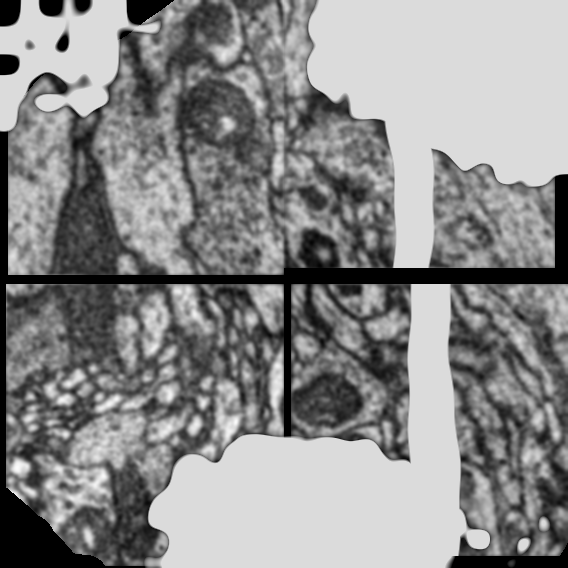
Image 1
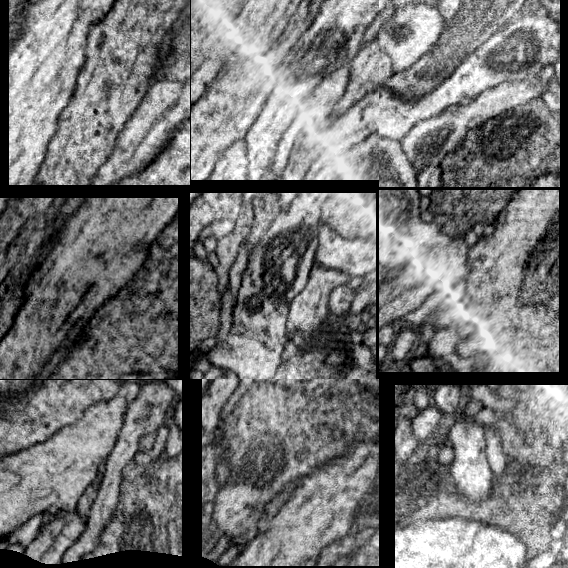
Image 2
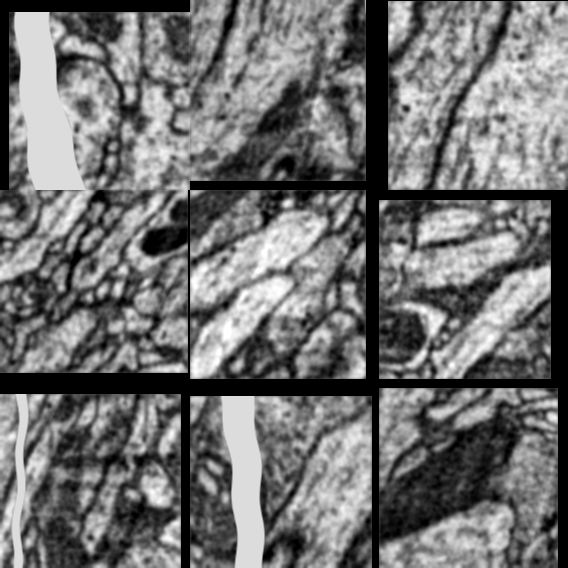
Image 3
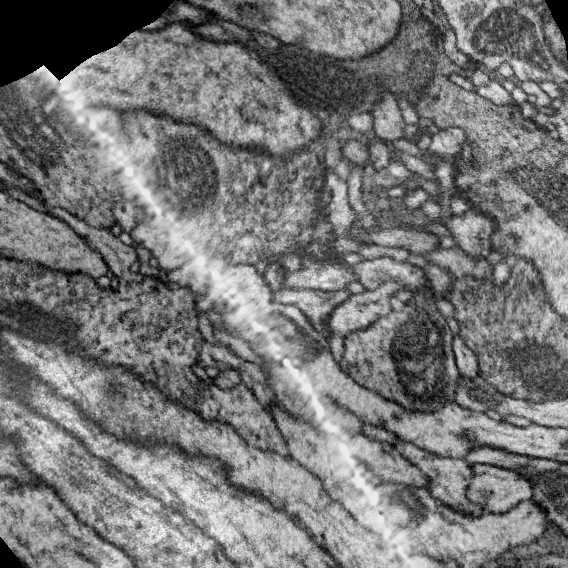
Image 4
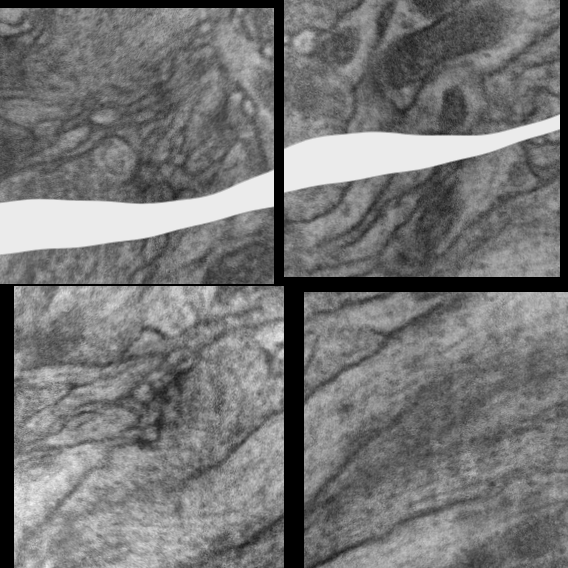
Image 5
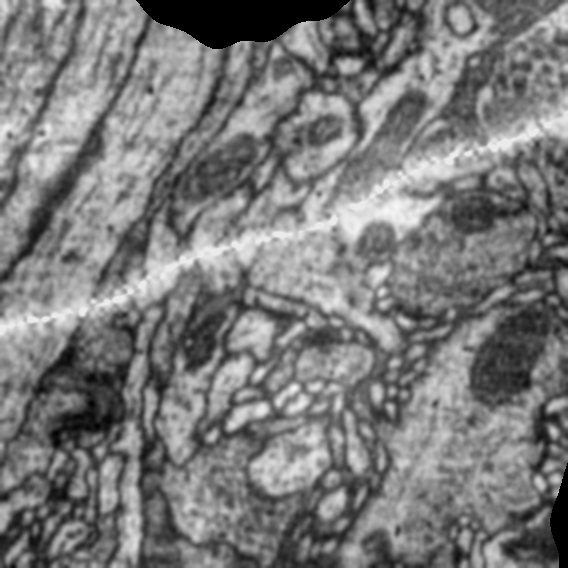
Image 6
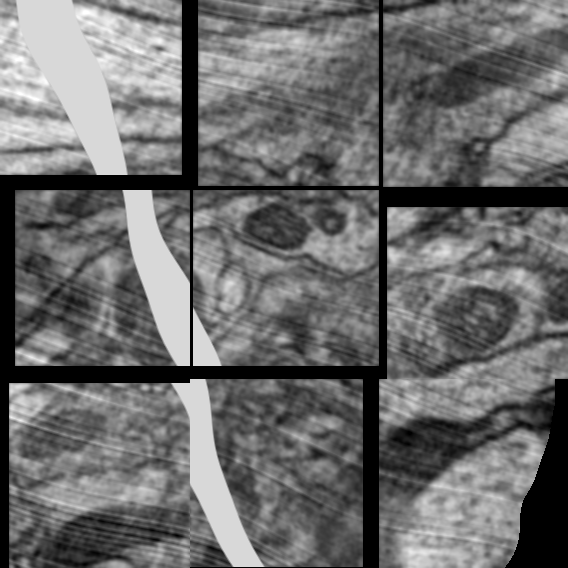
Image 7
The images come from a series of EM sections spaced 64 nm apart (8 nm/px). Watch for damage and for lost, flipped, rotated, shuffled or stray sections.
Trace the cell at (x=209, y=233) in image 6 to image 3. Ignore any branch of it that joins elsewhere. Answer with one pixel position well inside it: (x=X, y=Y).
(x=157, y=484)

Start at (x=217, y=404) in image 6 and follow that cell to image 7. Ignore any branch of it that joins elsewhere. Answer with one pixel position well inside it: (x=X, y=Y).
(x=258, y=264)

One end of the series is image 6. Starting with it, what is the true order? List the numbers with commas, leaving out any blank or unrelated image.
6, 5, 2, 4, 7, 1, 3

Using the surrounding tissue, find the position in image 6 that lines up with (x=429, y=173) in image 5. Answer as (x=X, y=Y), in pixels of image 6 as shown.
(x=285, y=161)

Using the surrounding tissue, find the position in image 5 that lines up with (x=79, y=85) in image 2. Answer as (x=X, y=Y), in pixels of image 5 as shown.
(x=418, y=509)

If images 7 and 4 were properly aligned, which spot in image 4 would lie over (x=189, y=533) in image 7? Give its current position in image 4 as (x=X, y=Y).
(x=534, y=164)

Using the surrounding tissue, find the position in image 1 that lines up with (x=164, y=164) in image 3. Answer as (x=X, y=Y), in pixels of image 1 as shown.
(x=265, y=265)

